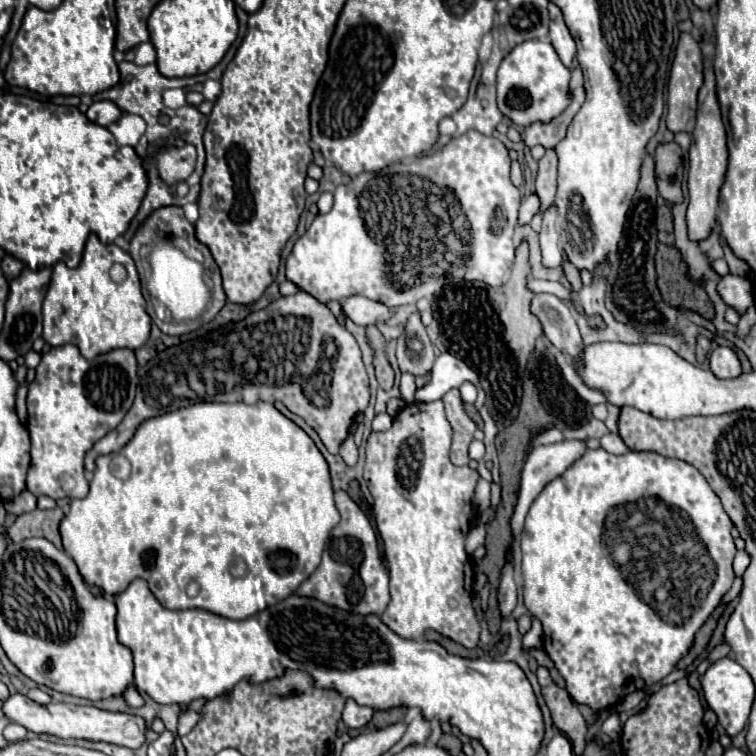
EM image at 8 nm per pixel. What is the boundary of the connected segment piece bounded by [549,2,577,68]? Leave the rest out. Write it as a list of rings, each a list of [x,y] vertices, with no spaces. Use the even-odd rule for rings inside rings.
[[[553,2],[549,4],[549,14],[551,14],[551,26],[549,26],[551,28],[551,32],[549,32],[551,42],[553,42],[559,58],[563,60],[563,64],[567,68],[571,68],[575,62],[575,52],[577,52],[575,40],[567,28],[567,24],[563,20],[563,12],[557,4],[553,4]]]

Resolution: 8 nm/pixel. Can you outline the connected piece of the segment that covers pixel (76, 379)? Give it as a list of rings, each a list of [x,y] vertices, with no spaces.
[[[73,344],[53,346],[43,354],[37,366],[37,376],[31,382],[27,394],[27,410],[29,410],[27,428],[31,434],[31,458],[33,458],[33,468],[29,468],[27,474],[27,490],[31,494],[35,496],[45,494],[53,500],[65,496],[67,498],[87,496],[89,484],[85,480],[83,456],[97,440],[101,440],[109,430],[113,430],[123,420],[123,416],[133,404],[137,382],[139,382],[137,358],[135,352],[129,348],[99,354],[95,360],[85,360]]]

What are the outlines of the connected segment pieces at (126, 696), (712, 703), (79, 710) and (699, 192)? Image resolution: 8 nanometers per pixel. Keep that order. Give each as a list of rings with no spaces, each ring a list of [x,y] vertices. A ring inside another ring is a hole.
[[[131,684],[123,694],[121,694],[121,698],[127,702],[127,706],[131,706],[131,708],[141,708],[143,704],[145,704],[145,700],[143,700],[143,696],[139,694],[139,690],[135,688],[135,684]]]
[[[721,658],[719,662],[709,666],[709,670],[701,678],[701,684],[703,684],[703,696],[709,704],[709,708],[717,714],[719,724],[727,730],[727,734],[735,736],[737,732],[741,732],[749,722],[751,704],[755,698],[755,686],[753,686],[753,680],[747,674],[747,670],[731,658]]]
[[[11,694],[9,700],[3,702],[3,710],[11,722],[21,724],[35,734],[51,734],[63,740],[85,738],[85,740],[109,742],[125,748],[139,748],[145,744],[147,724],[141,716],[135,716],[129,712],[109,712],[109,710],[99,710],[95,706],[75,706],[75,704],[63,704],[63,702],[51,702],[43,706],[29,700],[23,694]]]
[[[705,60],[705,82],[699,90],[699,110],[697,124],[693,130],[693,142],[689,148],[689,206],[685,214],[689,240],[699,244],[709,238],[711,230],[717,226],[717,202],[719,190],[727,172],[727,146],[725,146],[725,126],[721,120],[717,96],[715,96],[715,76]]]

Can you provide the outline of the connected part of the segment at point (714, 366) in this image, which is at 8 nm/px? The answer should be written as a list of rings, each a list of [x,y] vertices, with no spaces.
[[[717,346],[715,350],[711,350],[709,354],[709,362],[711,362],[711,372],[721,378],[739,378],[741,376],[741,364],[739,358],[735,354],[735,350],[727,348],[727,346]]]

